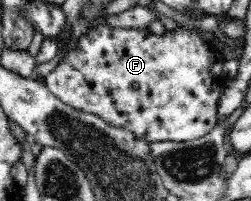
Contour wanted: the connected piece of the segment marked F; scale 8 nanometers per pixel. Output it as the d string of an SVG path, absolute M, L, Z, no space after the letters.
M98 25L91 30L88 30L81 38L78 39L77 45L73 50L70 50L63 59L56 65L54 70L44 79L50 92L54 94L58 99L64 103L70 105L70 107L76 108L82 112L94 114L106 124L120 129L126 129L134 136L149 144L161 141L190 141L191 139L198 139L204 137L216 123L216 107L218 107L218 101L226 89L226 85L229 83L231 76L222 71L223 63L226 61L218 49L214 48L208 41L204 40L203 33L200 27L194 25L180 25L175 29L165 29L161 35L150 32L147 28L138 29L124 29L124 28L110 28L106 25Z

